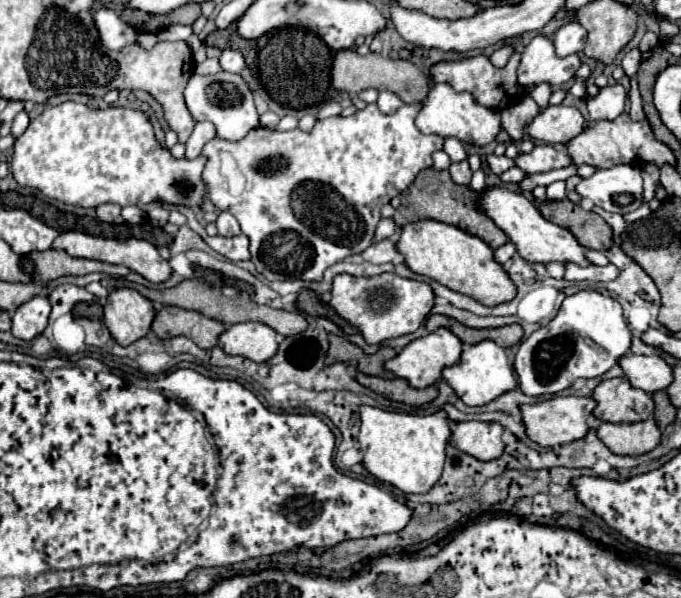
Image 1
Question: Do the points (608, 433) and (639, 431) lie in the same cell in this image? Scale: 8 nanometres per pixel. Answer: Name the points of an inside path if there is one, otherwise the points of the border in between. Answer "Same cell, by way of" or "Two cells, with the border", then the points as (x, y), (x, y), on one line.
Same cell, by way of (625, 433)

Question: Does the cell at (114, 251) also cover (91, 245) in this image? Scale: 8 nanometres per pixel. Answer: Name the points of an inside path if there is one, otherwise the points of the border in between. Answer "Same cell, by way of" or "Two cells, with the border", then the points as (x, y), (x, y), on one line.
Same cell, by way of (102, 250)

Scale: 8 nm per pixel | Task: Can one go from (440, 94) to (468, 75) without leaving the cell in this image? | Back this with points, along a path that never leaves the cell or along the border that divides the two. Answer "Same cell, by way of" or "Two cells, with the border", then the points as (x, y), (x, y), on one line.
Two cells, with the border (432, 82), (450, 84), (456, 92), (469, 92), (478, 101), (478, 104), (500, 111)

